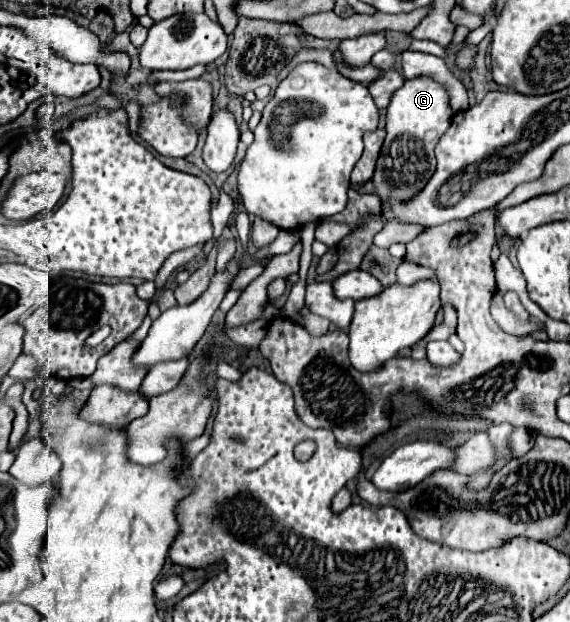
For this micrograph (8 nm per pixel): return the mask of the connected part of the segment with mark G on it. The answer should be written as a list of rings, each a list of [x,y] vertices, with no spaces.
[[[428,75],[406,79],[404,85],[392,93],[386,115],[386,139],[372,177],[380,199],[386,199],[386,195],[392,199],[410,199],[410,195],[416,195],[428,183],[436,169],[434,147],[450,127],[452,117],[454,111],[446,87]]]

